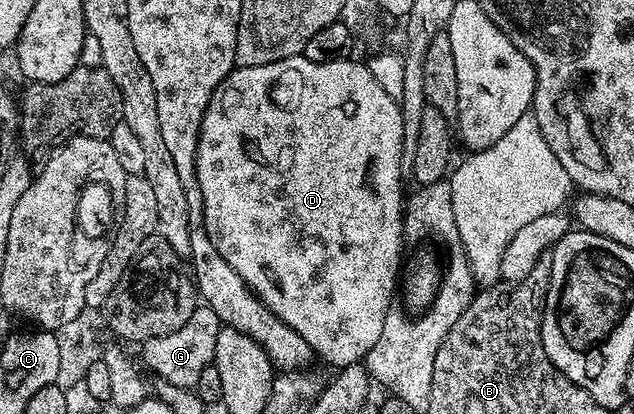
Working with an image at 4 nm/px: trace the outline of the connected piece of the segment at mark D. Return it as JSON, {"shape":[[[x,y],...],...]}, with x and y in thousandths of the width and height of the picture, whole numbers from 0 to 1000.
{"shape":[[[465,133],[426,157],[372,162],[344,205],[322,266],[312,370],[309,372],[309,425],[312,457],[319,457],[322,498],[320,556],[338,582],[338,601],[369,647],[369,659],[388,679],[396,703],[421,737],[434,761],[464,804],[470,804],[489,833],[500,870],[513,867],[524,891],[549,886],[554,877],[579,870],[584,843],[590,843],[603,783],[615,746],[612,700],[625,669],[625,633],[631,626],[631,587],[637,563],[637,493],[640,459],[631,444],[631,401],[639,401],[637,295],[626,242],[615,234],[590,196],[579,150],[560,152],[560,140],[528,143],[503,152],[489,147],[479,133]]]}

